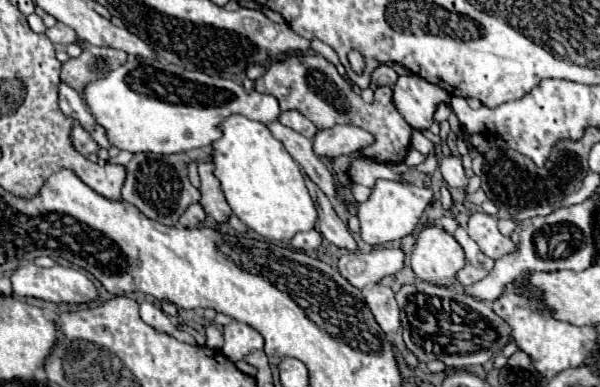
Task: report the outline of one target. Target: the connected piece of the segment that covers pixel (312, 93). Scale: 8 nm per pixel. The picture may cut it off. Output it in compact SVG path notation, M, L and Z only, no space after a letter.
M295 54L285 60L271 62L261 78L255 80L255 90L273 94L279 100L283 112L297 110L309 118L319 130L333 128L335 124L353 124L375 136L371 148L363 148L353 156L365 156L377 162L401 162L409 150L411 126L393 106L393 92L389 86L379 86L375 90L375 100L371 104L363 102L359 94L339 76L337 68L319 54Z

